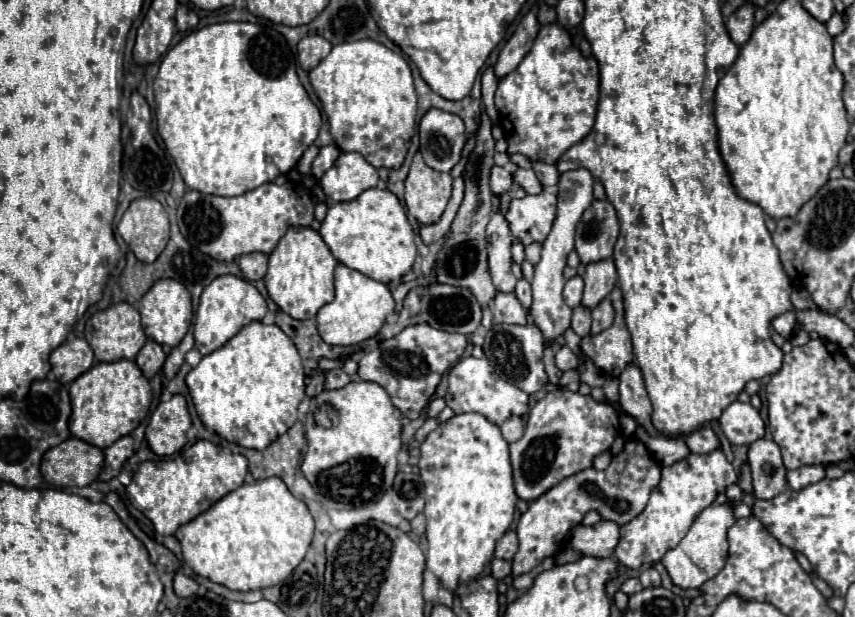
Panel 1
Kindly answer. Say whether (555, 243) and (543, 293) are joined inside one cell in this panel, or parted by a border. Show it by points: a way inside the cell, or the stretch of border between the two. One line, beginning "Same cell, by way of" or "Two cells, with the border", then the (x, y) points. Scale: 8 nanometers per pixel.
Same cell, by way of (557, 255)

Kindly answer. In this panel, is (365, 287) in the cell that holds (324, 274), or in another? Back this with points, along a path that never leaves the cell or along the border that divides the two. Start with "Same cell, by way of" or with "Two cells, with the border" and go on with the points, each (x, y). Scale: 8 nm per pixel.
Two cells, with the border (315, 319), (318, 310), (332, 302), (335, 298), (334, 276), (339, 263)

